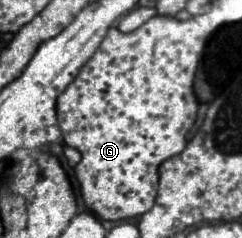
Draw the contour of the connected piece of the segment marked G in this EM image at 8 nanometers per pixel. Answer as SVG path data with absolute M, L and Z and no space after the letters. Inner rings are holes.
M153 16L151 20L147 20L143 26L139 26L137 30L133 32L119 32L115 26L109 28L107 36L103 38L101 46L97 48L97 52L85 62L85 66L79 70L77 78L65 88L65 92L57 98L57 116L59 116L59 126L61 126L61 132L63 132L63 140L65 144L77 148L81 152L81 162L75 166L75 178L81 186L81 196L83 196L83 202L87 204L87 208L101 220L125 220L125 218L135 218L135 216L141 216L145 214L153 202L155 202L155 196L157 196L157 184L159 184L159 166L167 160L167 158L173 158L177 156L185 146L187 146L187 132L191 130L195 118L197 118L197 98L193 94L193 80L195 78L195 70L197 70L197 64L199 64L199 58L203 56L203 50L205 50L205 42L211 34L211 28L209 28L209 22L205 16L193 16L189 20L177 20L177 18L169 18L169 16Z

